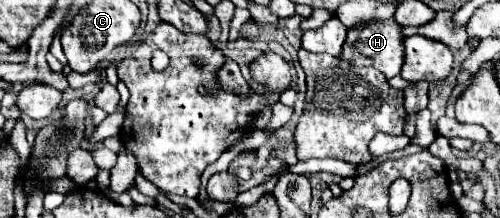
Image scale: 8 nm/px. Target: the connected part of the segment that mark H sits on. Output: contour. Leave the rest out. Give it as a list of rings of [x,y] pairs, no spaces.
[[[388,18],[388,20],[372,20],[372,22],[366,22],[366,24],[358,24],[356,28],[350,28],[344,50],[342,50],[342,60],[356,64],[356,66],[374,66],[386,78],[398,76],[400,68],[404,64],[402,26],[398,26],[398,22],[394,18]]]

